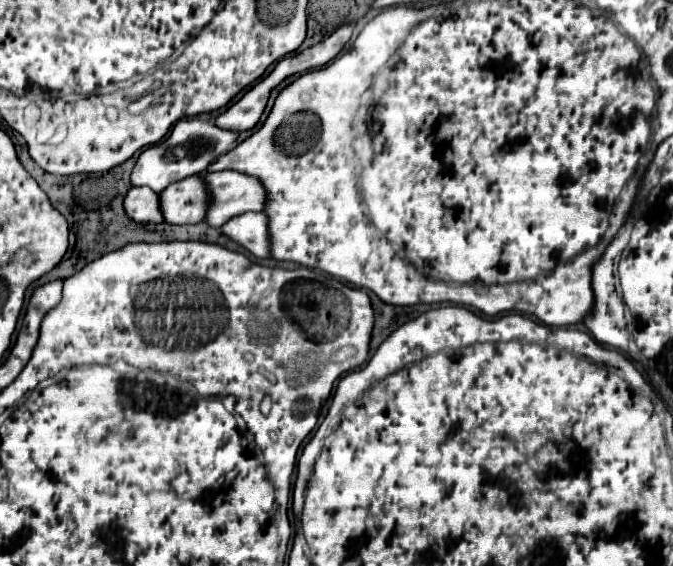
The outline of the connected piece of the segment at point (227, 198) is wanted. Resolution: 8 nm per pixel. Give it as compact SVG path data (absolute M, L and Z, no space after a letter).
M225 169L217 173L203 173L203 179L211 191L211 207L205 219L211 227L219 229L231 217L247 211L263 211L267 195L255 177L245 177L245 173Z

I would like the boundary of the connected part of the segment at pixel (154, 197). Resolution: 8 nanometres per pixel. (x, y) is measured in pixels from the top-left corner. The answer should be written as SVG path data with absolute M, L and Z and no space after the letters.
M131 187L125 197L125 211L137 223L163 223L159 213L159 193L147 187Z

